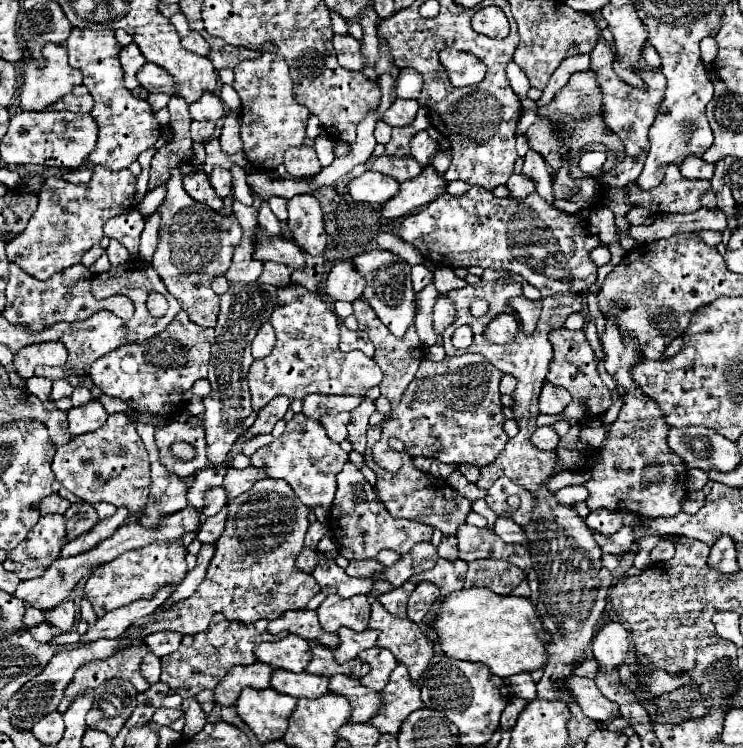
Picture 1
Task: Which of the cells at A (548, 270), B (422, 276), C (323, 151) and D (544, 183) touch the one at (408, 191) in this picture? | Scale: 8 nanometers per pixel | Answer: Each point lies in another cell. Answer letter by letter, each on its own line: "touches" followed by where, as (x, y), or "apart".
A: touches (424, 205)
B: apart
C: apart
D: apart

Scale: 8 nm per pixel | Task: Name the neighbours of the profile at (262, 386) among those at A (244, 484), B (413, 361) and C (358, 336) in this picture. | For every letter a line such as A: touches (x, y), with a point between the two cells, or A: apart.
A: apart
B: touches (380, 368)
C: touches (349, 351)

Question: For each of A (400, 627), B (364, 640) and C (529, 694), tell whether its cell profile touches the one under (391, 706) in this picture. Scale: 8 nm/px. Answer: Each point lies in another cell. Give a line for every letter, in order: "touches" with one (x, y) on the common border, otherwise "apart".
A: touches (408, 672)
B: apart
C: apart

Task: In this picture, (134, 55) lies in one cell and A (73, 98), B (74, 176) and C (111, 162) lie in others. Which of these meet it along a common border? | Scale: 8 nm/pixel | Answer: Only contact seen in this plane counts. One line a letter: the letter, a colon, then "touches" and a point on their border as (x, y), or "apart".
A: apart
B: apart
C: touches (122, 71)

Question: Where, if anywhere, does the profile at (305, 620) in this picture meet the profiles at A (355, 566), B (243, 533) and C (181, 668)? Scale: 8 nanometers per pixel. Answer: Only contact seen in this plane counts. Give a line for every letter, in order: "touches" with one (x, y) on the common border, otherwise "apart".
A: apart
B: touches (286, 611)
C: touches (267, 630)

